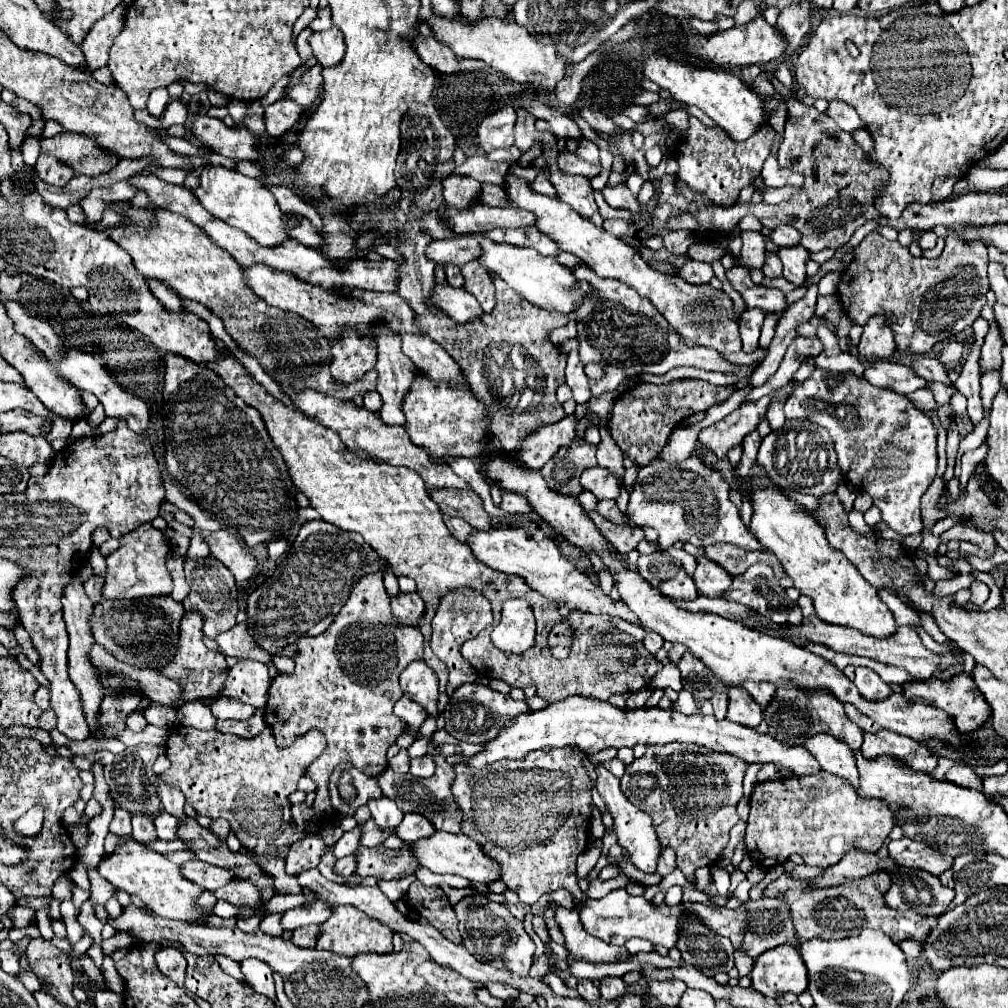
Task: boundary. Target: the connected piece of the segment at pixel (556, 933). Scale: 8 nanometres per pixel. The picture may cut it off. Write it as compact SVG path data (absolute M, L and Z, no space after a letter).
M554 918L548 919L545 922L545 925L546 925L546 928L548 930L548 933L550 935L551 939L556 943L565 946L564 945L564 943L565 943L564 936L562 935L555 919Z

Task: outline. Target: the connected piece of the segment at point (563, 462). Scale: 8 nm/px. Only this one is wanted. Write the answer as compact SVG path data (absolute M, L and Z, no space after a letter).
M582 445L582 455L578 459L550 459L542 467L544 479L548 479L548 485L556 487L556 491L564 491L568 495L578 495L582 491L580 487L580 473L588 467L596 467L596 447L594 445Z

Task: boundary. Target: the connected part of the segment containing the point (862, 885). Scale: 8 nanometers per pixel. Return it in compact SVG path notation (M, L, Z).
M876 871L874 875L852 879L834 887L812 887L808 879L796 879L790 873L782 873L764 889L764 895L776 897L788 905L794 929L804 939L842 939L858 935L862 929L880 929L890 935L894 943L900 943L904 939L924 941L930 931L930 919L916 911L898 911L888 907L884 895L890 887L892 879L886 871Z

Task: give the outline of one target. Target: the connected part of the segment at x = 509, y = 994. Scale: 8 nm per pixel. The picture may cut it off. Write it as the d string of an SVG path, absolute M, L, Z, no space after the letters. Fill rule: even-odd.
M486 981L484 983L486 991L492 995L492 997L498 997L502 1001L514 1001L518 997L518 989L514 989L512 985L508 983L496 983L496 981Z

